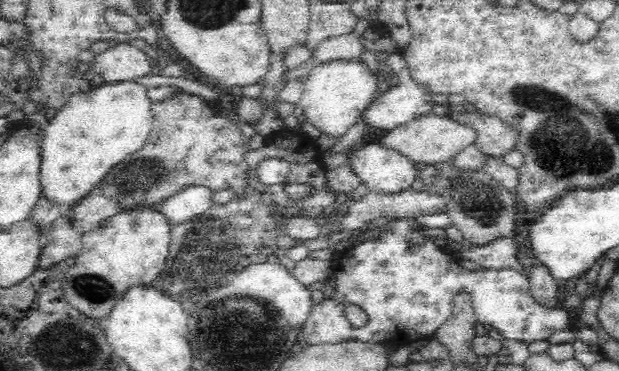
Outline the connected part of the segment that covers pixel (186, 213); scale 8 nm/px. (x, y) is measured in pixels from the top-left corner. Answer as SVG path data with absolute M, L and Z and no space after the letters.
M188 186L182 192L165 199L155 208L167 221L170 227L179 226L189 219L201 215L214 204L213 194L203 186Z

